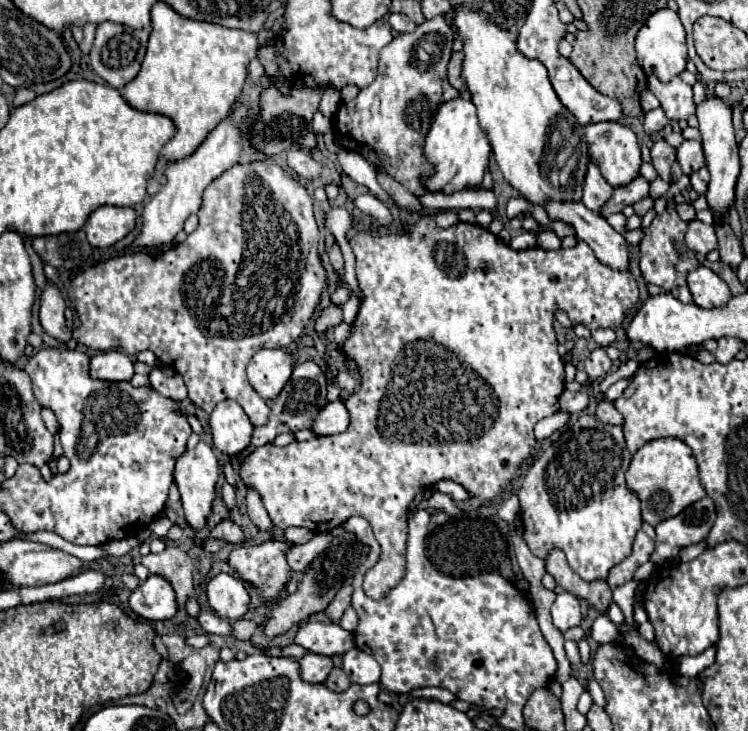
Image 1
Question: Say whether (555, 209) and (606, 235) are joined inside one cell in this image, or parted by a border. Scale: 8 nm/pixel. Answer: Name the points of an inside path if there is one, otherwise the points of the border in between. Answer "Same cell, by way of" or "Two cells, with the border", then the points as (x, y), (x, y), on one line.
Same cell, by way of (603, 236)

